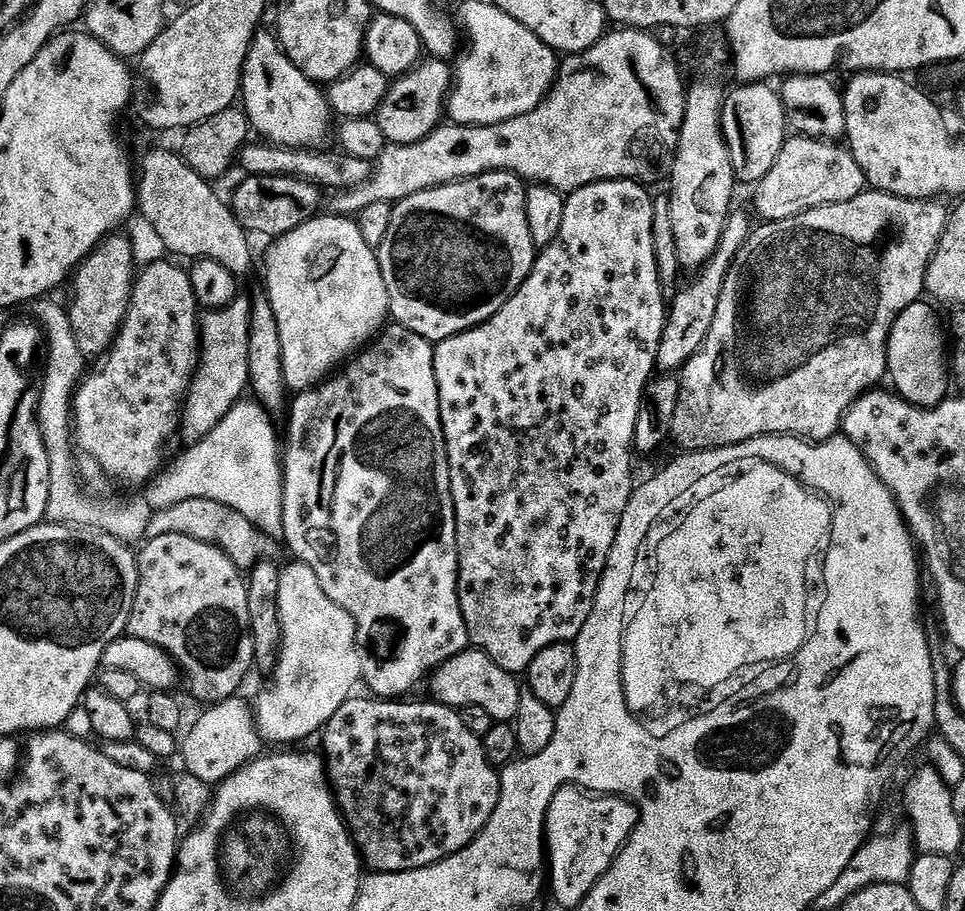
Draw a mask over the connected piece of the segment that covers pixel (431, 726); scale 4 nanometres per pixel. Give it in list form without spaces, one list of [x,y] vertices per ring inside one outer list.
[[[367,698],[368,700],[349,699],[341,709],[334,714],[327,724],[326,731],[322,738],[328,744],[340,744],[340,748],[333,750],[326,756],[326,772],[334,785],[334,792],[337,804],[340,806],[341,813],[348,825],[356,847],[362,853],[362,860],[365,865],[372,867],[373,873],[381,872],[409,872],[419,868],[429,868],[454,854],[458,854],[490,822],[490,818],[500,807],[500,785],[502,783],[501,773],[497,765],[488,760],[488,753],[484,751],[481,737],[475,736],[463,725],[463,718],[459,711],[445,706],[438,702],[435,708],[430,708],[426,702],[416,704],[404,704],[408,702],[385,702],[380,698]]]

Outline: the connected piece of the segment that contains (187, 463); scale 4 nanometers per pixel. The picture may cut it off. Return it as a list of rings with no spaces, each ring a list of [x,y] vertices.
[[[239,402],[227,414],[226,419],[208,433],[202,440],[191,443],[180,458],[172,464],[165,465],[157,476],[145,487],[144,499],[155,511],[166,510],[175,504],[190,499],[206,499],[220,502],[240,512],[267,539],[268,537],[284,540],[284,470],[282,444],[278,442],[278,434],[274,428],[271,414],[258,402]]]

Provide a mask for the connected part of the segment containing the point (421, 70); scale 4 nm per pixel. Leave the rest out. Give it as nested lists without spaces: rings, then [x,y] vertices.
[[[425,59],[405,72],[387,89],[384,100],[374,115],[388,144],[416,144],[439,128],[446,116],[446,97],[450,92],[450,68],[443,60]]]

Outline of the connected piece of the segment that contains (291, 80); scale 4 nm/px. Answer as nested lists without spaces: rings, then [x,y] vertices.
[[[260,30],[253,36],[243,66],[242,111],[248,118],[251,131],[282,148],[323,149],[327,145],[324,143],[328,140],[330,115],[325,93],[319,92],[321,89],[308,80],[306,74],[284,53],[279,39],[268,32]]]

